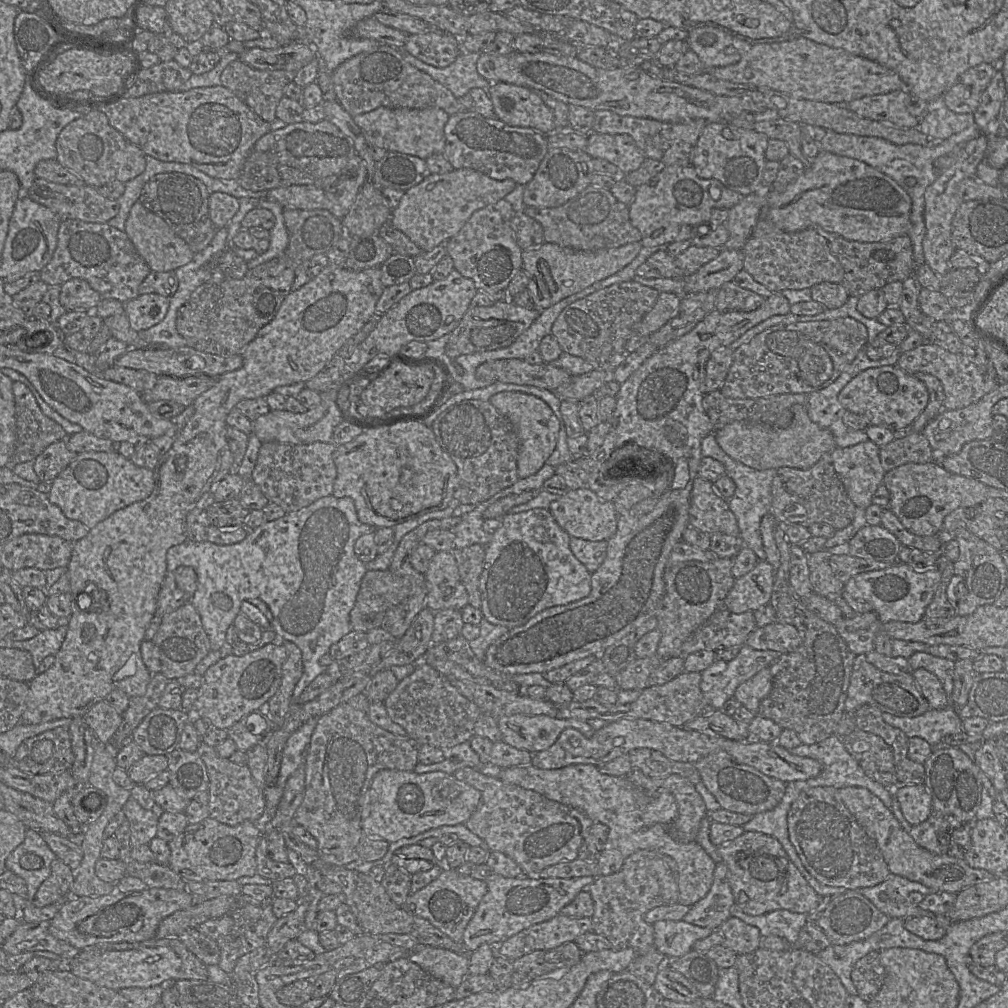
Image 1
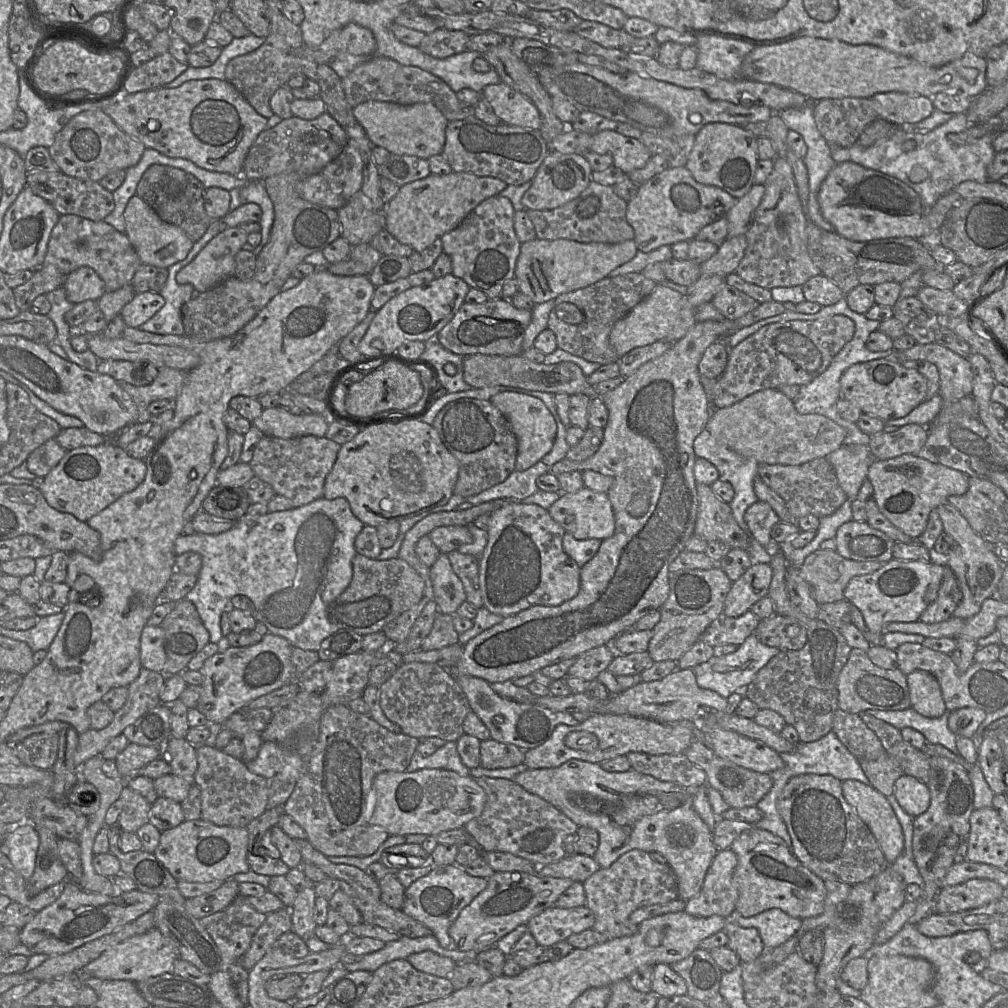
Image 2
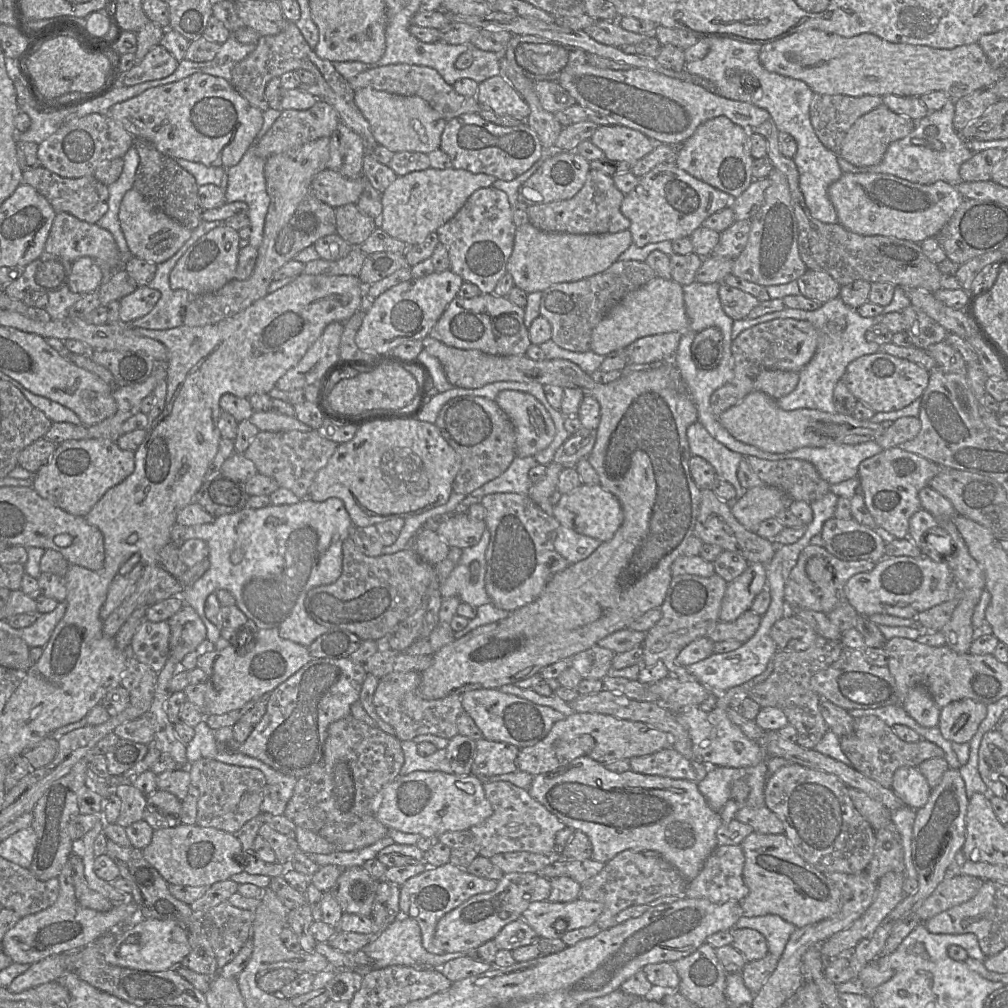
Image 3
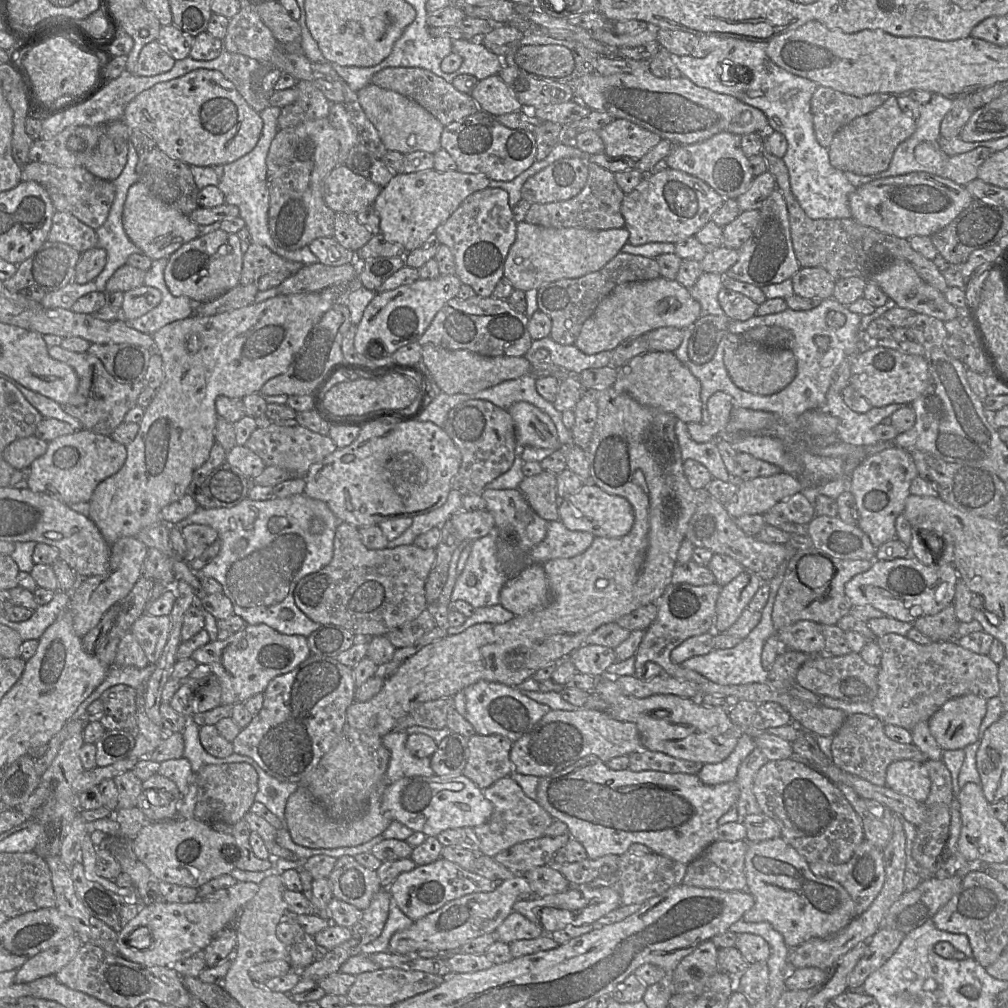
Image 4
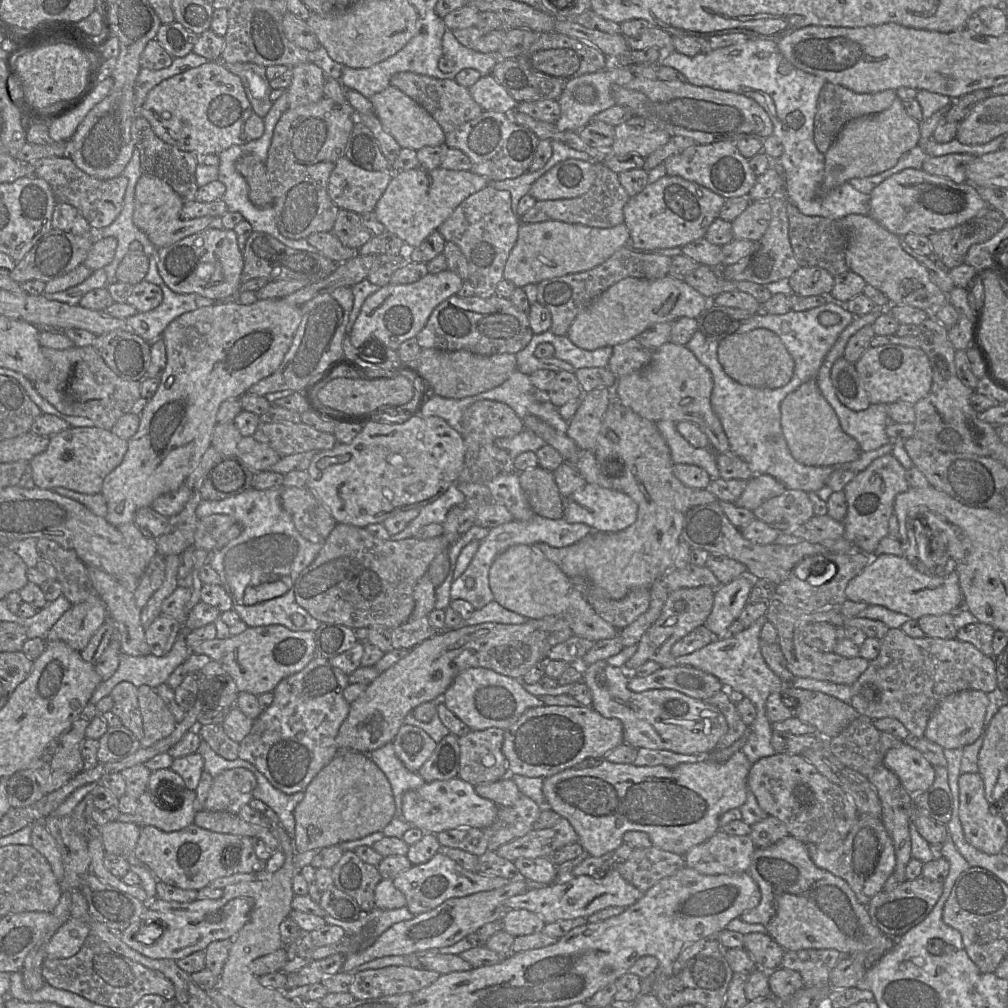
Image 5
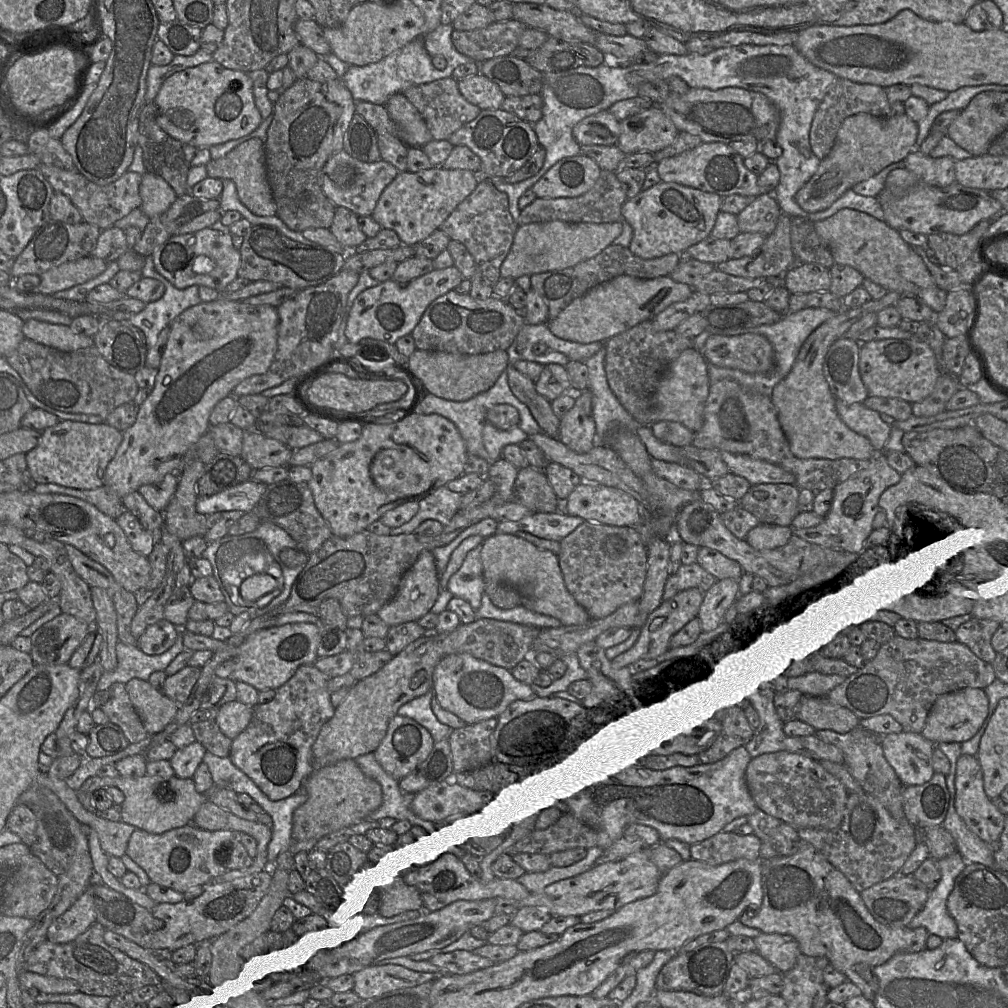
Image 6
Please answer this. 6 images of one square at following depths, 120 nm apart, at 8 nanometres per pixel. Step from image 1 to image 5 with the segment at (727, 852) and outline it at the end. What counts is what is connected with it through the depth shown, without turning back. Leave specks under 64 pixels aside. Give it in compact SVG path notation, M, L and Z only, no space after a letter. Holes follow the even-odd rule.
M786 836L767 848L756 848L748 873L760 889L761 901L756 908L744 912L740 919L748 924L763 925L767 934L785 951L834 949L847 957L868 952L885 937L891 937L872 923L867 907L857 900L847 882L818 868L811 860L807 846L792 836Z

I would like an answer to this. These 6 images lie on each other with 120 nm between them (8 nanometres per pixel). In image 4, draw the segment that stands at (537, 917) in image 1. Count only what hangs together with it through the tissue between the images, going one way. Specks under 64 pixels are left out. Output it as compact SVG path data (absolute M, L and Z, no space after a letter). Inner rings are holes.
M523 874L507 879L492 892L465 895L447 902L440 909L415 921L409 928L396 932L390 939L388 952L399 955L416 955L421 950L445 951L461 948L466 942L496 931L513 911L517 901L535 897Z

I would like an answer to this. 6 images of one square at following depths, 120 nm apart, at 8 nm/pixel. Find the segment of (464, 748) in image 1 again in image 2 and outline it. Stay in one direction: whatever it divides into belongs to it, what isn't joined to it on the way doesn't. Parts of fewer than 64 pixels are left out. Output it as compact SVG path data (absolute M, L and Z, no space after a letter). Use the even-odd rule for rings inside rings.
M446 742L430 756L422 756L416 751L405 772L414 772L424 768L446 769L461 776L470 775L470 769L461 761L456 742Z

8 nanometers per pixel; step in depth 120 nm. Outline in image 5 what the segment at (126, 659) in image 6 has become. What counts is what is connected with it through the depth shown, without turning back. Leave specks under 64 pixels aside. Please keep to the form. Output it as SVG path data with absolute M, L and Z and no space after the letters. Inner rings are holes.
M184 633L176 638L171 650L162 657L152 654L145 656L130 656L120 653L119 665L115 672L102 681L86 704L95 705L100 699L108 696L113 687L120 682L130 682L139 687L147 685L156 688L165 683L170 674L190 655L190 650L185 641Z

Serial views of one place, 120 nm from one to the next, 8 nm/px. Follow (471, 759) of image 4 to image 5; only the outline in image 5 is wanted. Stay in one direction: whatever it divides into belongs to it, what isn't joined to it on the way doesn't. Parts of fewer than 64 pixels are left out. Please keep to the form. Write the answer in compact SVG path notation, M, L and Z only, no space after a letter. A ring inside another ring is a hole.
M491 727L471 730L459 737L460 779L476 786L496 782L509 774L507 760L502 752L503 731Z

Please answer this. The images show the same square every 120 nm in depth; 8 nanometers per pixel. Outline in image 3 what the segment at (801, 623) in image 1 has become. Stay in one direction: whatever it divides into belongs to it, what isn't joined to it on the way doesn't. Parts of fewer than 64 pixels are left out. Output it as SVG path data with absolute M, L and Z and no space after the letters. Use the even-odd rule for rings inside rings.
M817 635L813 645L804 651L778 650L773 657L774 669L770 676L748 693L748 698L757 702L761 708L775 707L784 713L788 723L797 730L796 744L803 748L814 749L829 730L820 713L820 696L811 688L810 679L814 674L835 662L843 647L842 641Z

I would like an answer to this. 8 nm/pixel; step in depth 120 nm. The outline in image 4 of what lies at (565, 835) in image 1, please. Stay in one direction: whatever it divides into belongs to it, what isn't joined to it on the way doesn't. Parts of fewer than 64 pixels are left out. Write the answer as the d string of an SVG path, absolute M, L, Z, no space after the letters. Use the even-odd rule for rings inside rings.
M505 776L482 790L492 803L493 812L483 824L471 827L479 839L480 853L494 857L511 846L542 837L554 818L536 801L529 798L522 788L510 777Z

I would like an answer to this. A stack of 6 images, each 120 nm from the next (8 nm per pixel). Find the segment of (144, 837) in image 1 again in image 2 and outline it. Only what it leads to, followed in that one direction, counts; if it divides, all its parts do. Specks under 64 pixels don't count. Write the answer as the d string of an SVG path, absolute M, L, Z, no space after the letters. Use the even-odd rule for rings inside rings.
M127 785L122 789L120 799L123 809L118 818L118 826L123 831L136 833L142 825L149 822L151 804Z

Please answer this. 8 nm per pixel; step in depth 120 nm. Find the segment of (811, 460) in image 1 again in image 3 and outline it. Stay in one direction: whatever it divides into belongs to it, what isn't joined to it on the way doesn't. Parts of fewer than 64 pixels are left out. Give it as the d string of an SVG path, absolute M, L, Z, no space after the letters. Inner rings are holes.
M756 390L721 413L717 419L736 440L770 453L840 444L849 435L868 435L876 438L885 431L880 423L858 420L850 415L831 414L815 409L785 411L777 405L775 399Z

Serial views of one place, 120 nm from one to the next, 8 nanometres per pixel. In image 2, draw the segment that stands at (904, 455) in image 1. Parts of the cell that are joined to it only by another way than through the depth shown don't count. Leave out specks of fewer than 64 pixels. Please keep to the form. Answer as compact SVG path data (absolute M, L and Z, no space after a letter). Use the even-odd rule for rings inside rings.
M906 424L893 432L871 436L869 448L874 459L887 460L903 454L917 455L928 438L928 428L919 424Z

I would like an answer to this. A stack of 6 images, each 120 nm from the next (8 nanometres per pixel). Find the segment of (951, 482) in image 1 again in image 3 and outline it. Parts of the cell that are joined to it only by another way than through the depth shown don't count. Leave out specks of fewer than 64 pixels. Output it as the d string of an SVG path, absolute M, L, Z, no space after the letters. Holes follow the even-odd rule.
M900 447L884 449L879 454L863 460L858 469L859 490L865 504L886 538L908 538L909 520L921 509L919 491L929 486L941 467L926 458Z

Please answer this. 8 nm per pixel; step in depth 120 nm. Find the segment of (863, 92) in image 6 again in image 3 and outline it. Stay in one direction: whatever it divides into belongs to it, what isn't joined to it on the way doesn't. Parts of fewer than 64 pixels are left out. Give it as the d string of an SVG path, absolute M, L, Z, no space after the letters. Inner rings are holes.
M814 93L809 108L811 125L821 143L838 154L848 130L855 121L882 103L882 97L878 95Z

